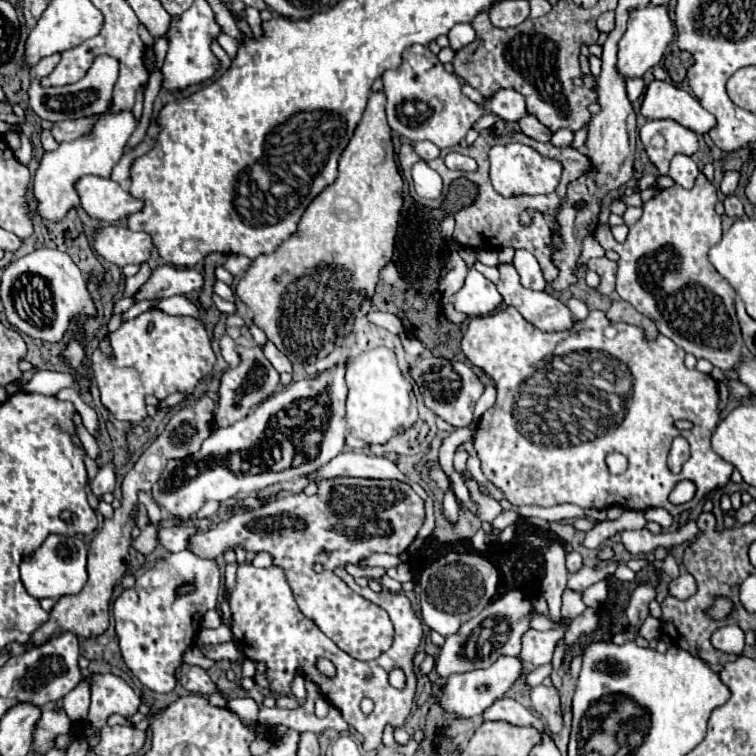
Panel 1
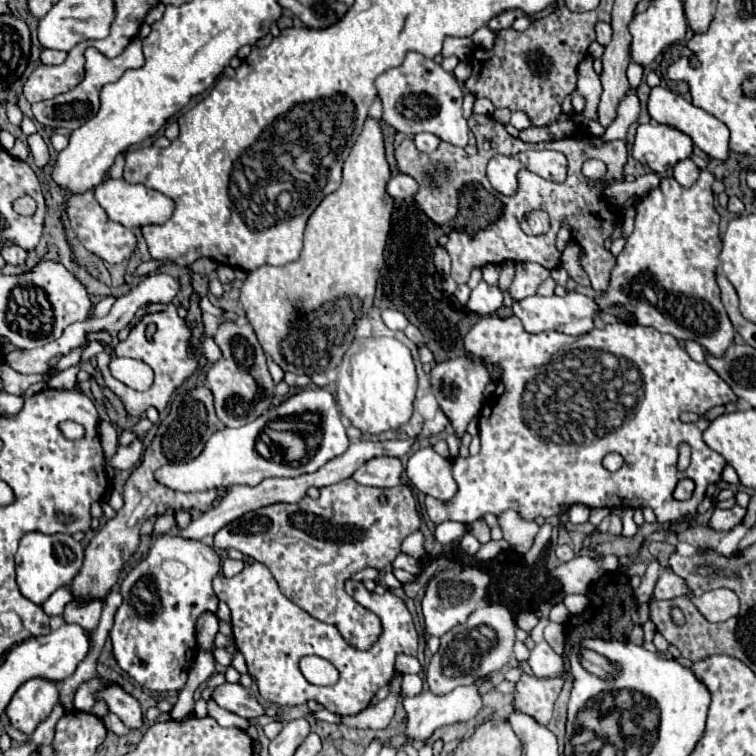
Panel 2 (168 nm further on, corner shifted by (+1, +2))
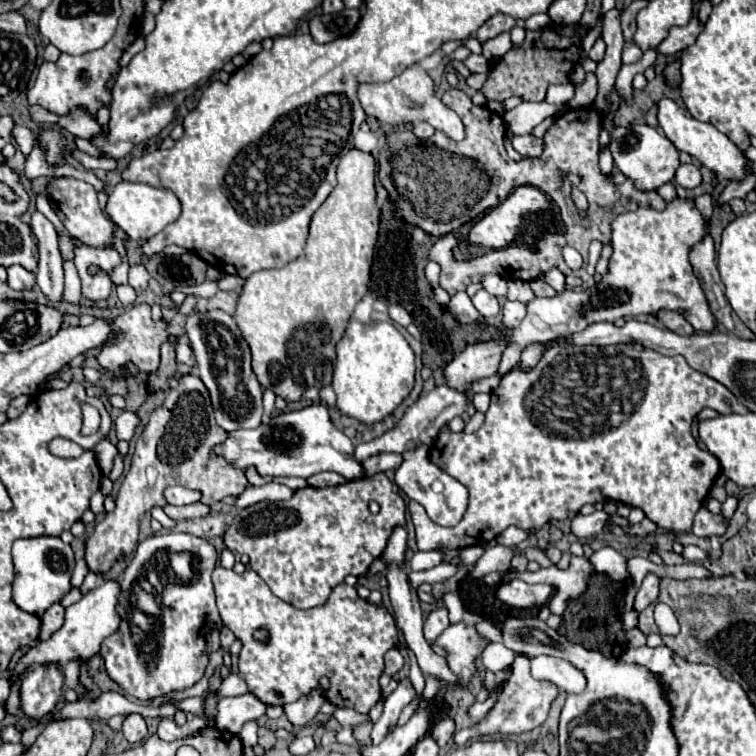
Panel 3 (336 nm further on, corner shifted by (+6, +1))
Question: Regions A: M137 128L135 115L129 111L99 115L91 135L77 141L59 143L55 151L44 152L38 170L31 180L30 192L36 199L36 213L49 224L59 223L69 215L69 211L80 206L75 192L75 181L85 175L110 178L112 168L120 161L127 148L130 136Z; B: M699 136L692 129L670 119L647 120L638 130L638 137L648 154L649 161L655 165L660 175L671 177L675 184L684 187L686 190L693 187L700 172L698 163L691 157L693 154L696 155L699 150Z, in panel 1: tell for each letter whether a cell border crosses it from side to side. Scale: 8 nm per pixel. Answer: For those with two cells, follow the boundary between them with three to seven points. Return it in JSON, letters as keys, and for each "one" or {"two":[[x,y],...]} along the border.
{"A":"one","B":{"two":[[690,156],[688,154],[676,155],[668,163],[669,175]]}}

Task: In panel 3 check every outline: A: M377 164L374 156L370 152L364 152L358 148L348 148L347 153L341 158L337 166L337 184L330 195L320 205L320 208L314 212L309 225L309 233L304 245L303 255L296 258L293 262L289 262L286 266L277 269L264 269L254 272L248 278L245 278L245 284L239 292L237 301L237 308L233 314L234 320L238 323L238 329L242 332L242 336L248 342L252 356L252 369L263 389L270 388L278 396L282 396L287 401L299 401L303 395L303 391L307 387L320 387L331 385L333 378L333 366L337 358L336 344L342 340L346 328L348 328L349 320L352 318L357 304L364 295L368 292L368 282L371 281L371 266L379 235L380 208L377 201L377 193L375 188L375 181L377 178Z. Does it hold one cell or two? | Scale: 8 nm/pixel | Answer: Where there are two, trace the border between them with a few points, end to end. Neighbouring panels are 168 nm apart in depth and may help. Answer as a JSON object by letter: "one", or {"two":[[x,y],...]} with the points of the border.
{"A":"one"}

